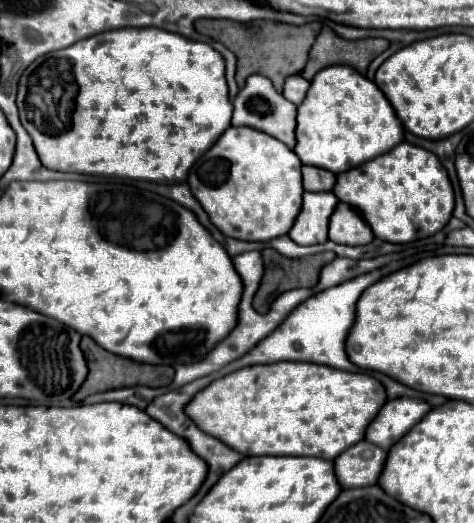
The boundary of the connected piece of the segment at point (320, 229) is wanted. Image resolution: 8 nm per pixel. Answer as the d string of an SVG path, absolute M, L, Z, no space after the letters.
M305 193L301 213L289 231L297 245L315 245L327 241L329 217L339 199L333 193Z

